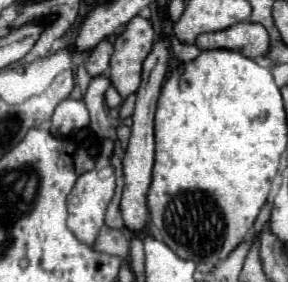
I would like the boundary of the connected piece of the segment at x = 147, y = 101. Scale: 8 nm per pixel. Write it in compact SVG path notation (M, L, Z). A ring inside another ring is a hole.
M158 39L146 57L144 71L142 71L142 85L136 93L136 109L134 109L134 125L132 125L132 137L126 147L124 157L124 191L120 201L120 213L124 219L124 225L132 233L142 233L148 225L148 205L146 195L152 183L152 167L154 167L154 113L156 113L156 101L168 71L168 39Z

